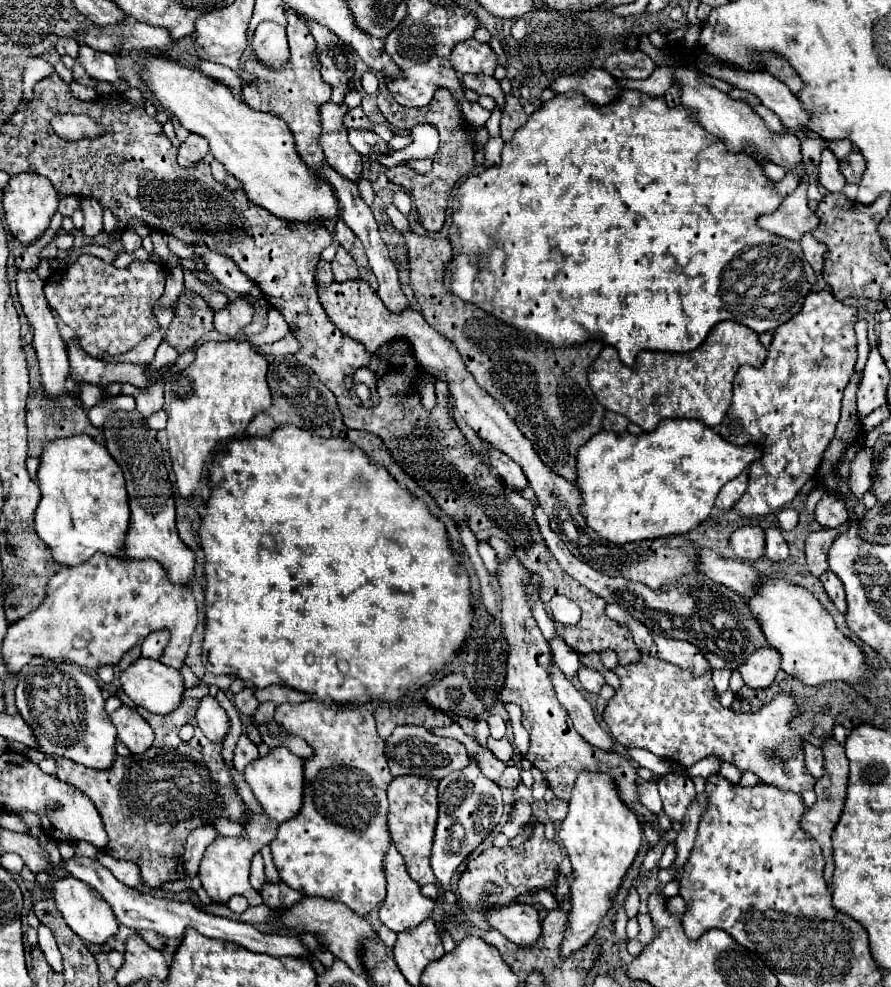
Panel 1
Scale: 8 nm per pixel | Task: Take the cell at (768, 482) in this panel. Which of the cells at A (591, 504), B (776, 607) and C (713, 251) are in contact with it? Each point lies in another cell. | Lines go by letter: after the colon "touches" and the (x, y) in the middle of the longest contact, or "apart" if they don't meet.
A: touches (741, 444)
B: apart
C: touches (795, 314)

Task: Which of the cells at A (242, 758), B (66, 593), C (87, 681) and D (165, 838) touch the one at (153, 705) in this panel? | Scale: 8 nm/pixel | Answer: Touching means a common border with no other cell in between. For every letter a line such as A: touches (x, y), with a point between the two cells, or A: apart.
A: apart
B: touches (168, 665)
C: apart
D: touches (159, 714)

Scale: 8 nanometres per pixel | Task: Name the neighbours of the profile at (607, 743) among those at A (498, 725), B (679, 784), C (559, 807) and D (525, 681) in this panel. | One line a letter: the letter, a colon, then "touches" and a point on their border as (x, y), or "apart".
A: apart
B: apart
C: apart
D: touches (570, 717)

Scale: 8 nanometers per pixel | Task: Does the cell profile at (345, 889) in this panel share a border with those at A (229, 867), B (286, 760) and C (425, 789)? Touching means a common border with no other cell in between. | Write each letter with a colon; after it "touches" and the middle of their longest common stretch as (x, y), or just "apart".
A: touches (276, 834)
B: touches (303, 796)
C: touches (388, 809)

